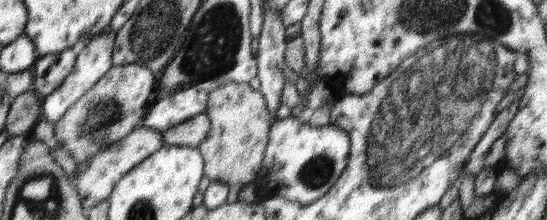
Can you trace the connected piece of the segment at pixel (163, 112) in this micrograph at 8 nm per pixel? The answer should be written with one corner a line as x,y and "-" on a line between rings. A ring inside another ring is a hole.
187,87
187,90
181,90
175,96
163,98
155,106
150,106
151,112
142,119
140,126
163,133
169,128
205,113
207,107
207,92
199,92
197,88

